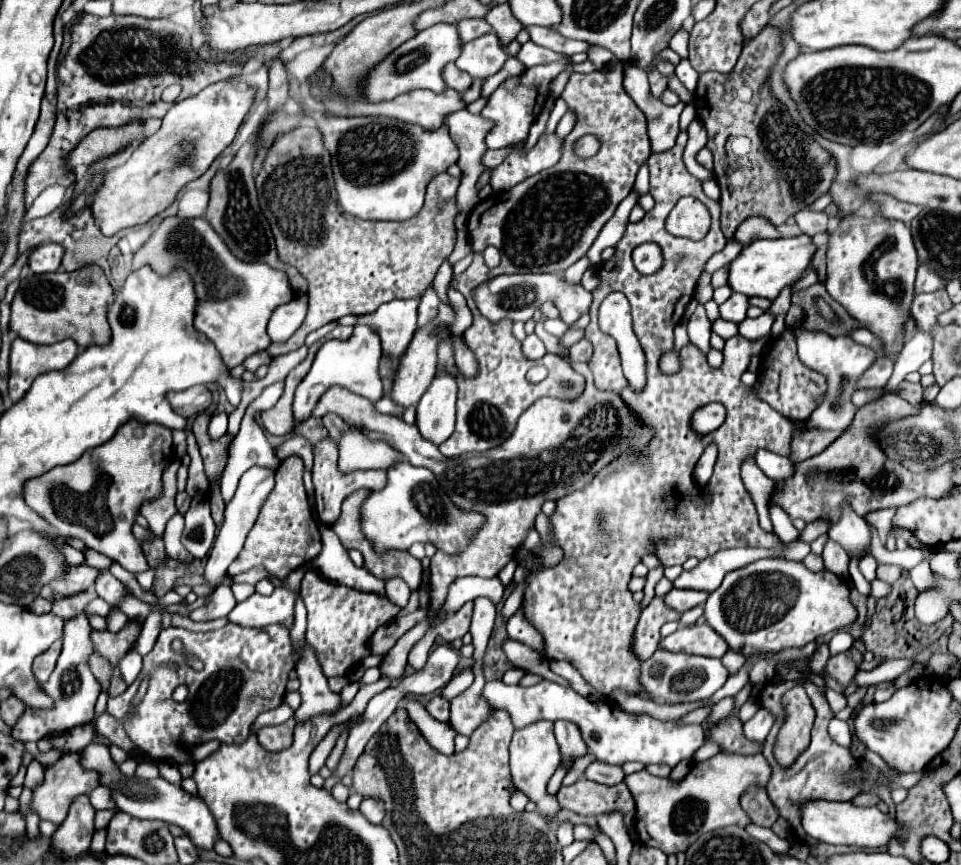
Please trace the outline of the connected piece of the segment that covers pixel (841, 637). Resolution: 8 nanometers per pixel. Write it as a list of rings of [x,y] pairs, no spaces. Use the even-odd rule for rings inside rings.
[[[838,631],[834,633],[834,637],[830,639],[830,653],[836,655],[836,653],[842,653],[846,651],[848,647],[852,647],[854,643],[854,637],[848,633],[848,631]]]

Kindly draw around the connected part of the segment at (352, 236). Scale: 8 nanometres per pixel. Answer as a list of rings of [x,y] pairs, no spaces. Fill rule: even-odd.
[[[302,125],[274,141],[256,177],[260,209],[266,215],[276,237],[280,261],[294,265],[306,277],[310,297],[310,307],[304,323],[284,345],[272,343],[272,347],[268,347],[268,355],[272,357],[302,347],[310,331],[316,331],[330,321],[338,321],[344,315],[372,315],[382,303],[388,303],[392,299],[412,299],[414,295],[420,295],[434,281],[438,267],[448,259],[456,243],[454,215],[456,189],[460,183],[456,177],[448,173],[436,175],[427,186],[426,203],[420,213],[408,221],[362,221],[340,211],[330,161],[330,153],[322,143],[322,133],[316,127]]]

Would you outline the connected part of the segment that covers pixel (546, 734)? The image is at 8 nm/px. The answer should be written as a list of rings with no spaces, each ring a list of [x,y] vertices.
[[[538,721],[534,725],[528,725],[524,729],[514,731],[514,737],[512,737],[512,743],[510,743],[512,783],[524,795],[528,795],[532,801],[538,803],[538,813],[542,813],[542,815],[552,815],[560,809],[556,797],[550,797],[546,793],[546,783],[550,781],[550,777],[554,775],[558,765],[560,765],[560,751],[558,751],[556,737],[554,737],[554,723]]]

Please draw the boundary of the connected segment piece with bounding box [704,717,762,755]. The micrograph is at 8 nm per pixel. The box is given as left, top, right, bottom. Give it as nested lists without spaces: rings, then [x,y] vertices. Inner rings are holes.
[[[738,717],[722,719],[722,723],[716,727],[710,727],[708,723],[704,723],[704,729],[708,733],[708,739],[720,743],[724,747],[724,751],[740,753],[740,755],[752,755],[752,753],[762,751],[760,743],[750,743],[742,735],[742,721]]]

